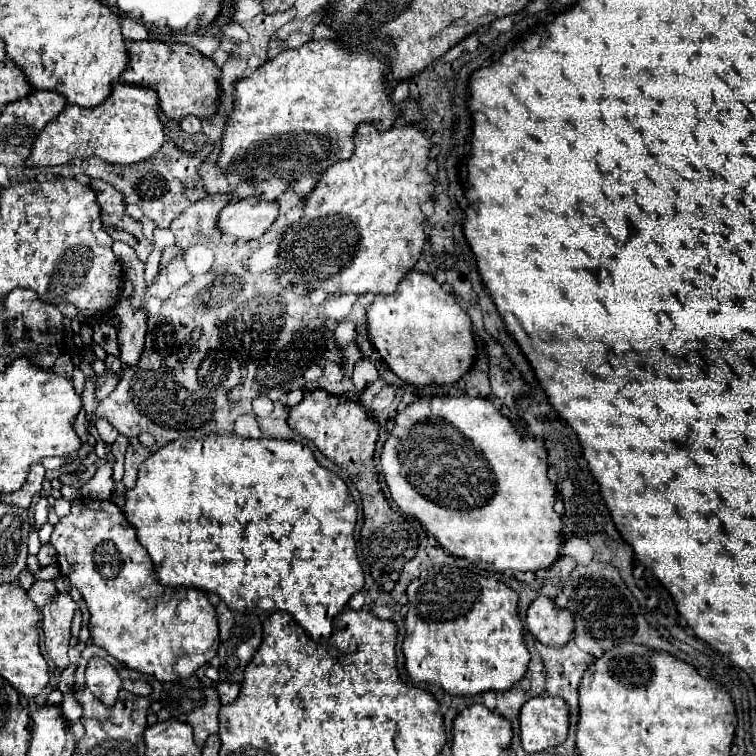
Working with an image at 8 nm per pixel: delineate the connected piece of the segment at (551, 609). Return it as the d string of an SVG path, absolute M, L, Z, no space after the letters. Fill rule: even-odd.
M537 596L527 610L527 628L529 632L545 646L565 646L571 640L575 628L573 616L569 610L559 608L551 598Z

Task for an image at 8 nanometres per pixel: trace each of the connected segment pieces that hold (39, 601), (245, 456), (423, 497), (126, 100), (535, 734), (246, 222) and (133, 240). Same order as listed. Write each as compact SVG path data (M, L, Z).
M39 580L39 582L35 582L35 584L31 586L31 590L29 590L27 594L29 594L29 598L31 598L39 608L43 608L43 606L47 606L47 604L53 602L53 598L57 596L57 588L55 588L55 582L53 582L53 580L47 580L47 582Z
M211 434L205 438L189 438L189 440L173 440L167 446L159 448L157 452L153 452L143 464L141 470L137 474L137 484L133 488L125 488L123 484L117 484L111 500L115 502L117 496L123 496L123 504L121 510L125 514L125 518L135 526L137 530L137 540L139 544L149 552L153 566L155 566L155 576L157 580L161 580L163 586L193 586L205 592L213 592L217 594L231 610L243 612L243 614L253 614L261 610L257 610L257 602L259 598L271 598L275 602L275 610L283 610L289 612L297 624L311 636L311 640L327 640L331 636L331 622L333 618L345 608L345 604L349 602L349 598L359 592L365 584L363 572L361 572L361 564L357 560L355 554L355 540L353 540L353 530L355 530L355 522L357 522L357 506L347 490L347 484L333 472L325 470L323 466L317 464L313 452L303 446L301 442L289 442L289 440L275 440L275 438L259 438L259 440L251 440L251 438L241 438L237 434Z
M467 394L463 396L425 396L419 398L415 402L411 402L405 410L401 410L395 416L395 426L389 432L389 438L381 450L381 468L383 468L383 476L387 482L387 488L391 492L393 502L401 508L401 512L415 516L429 534L435 536L435 540L439 542L439 546L443 550L447 550L453 556L461 556L465 560L469 560L471 564L483 568L483 570L491 570L491 572L505 572L505 570L513 570L513 572L537 572L537 570L545 570L549 568L555 558L561 554L561 516L555 514L553 504L555 504L555 486L551 484L551 480L547 478L547 452L541 440L529 436L529 434L519 434L511 422L487 400L487 398L471 398Z
M113 84L111 96L95 108L67 104L63 112L49 122L31 148L25 166L57 166L73 158L99 156L111 164L135 164L147 160L163 144L163 126L159 122L157 94L145 86Z
M537 696L523 704L519 714L521 746L525 752L541 752L559 746L569 728L569 710L561 698Z
M257 196L229 202L217 220L217 230L233 240L247 242L259 238L277 218L279 206L275 202L263 202Z
M95 178L89 182L89 186L97 194L97 204L101 208L101 220L103 220L103 226L109 232L109 236L113 240L121 240L121 242L127 242L129 246L133 246L133 250L145 262L145 258L151 252L151 244L143 236L141 224L125 214L121 192L115 190L111 184L107 184L103 180L95 180Z

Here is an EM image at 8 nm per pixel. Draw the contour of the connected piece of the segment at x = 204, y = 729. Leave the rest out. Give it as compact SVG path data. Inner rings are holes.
M185 678L163 684L161 704L171 718L193 728L195 742L201 748L211 734L217 734L217 712L221 708L215 686L201 686L199 678Z

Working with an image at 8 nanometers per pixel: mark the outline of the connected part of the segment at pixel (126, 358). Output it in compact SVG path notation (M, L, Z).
M119 298L115 312L121 318L119 324L119 360L125 368L135 366L145 348L145 330L147 330L147 314L143 310L133 310L127 298Z

